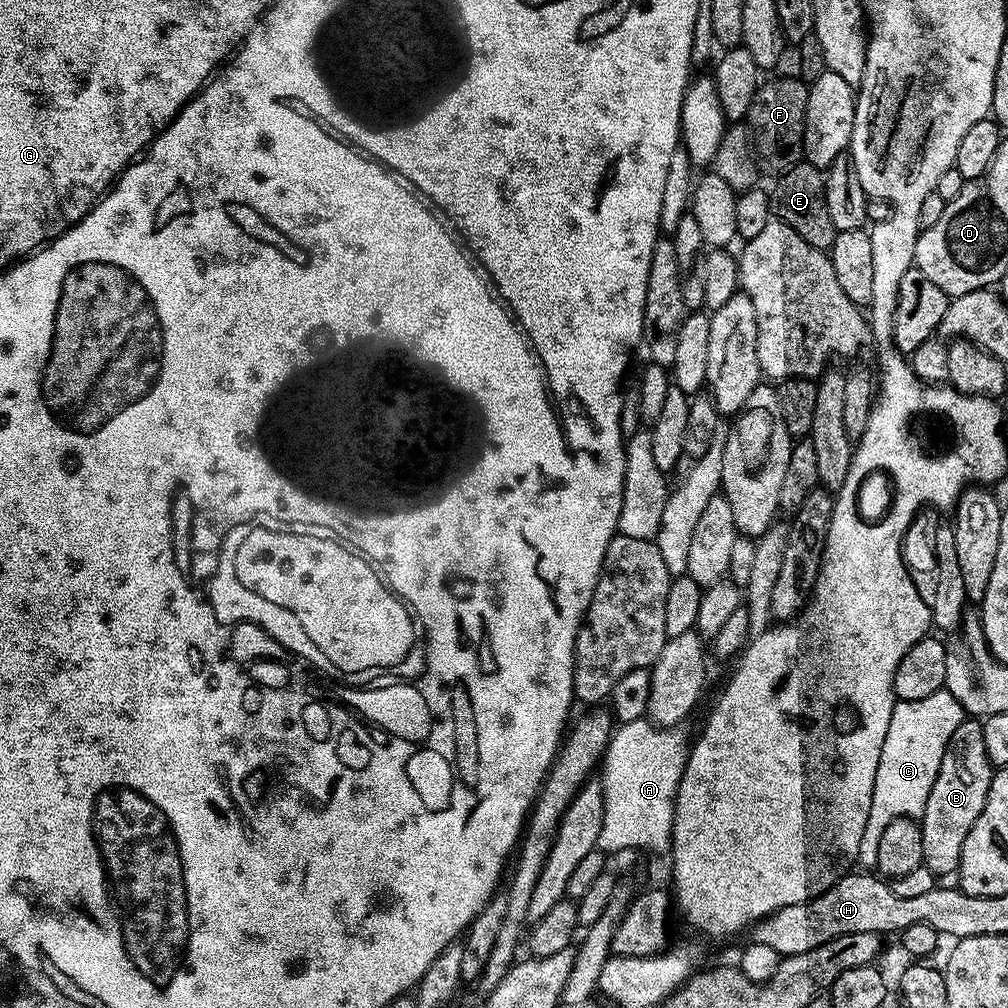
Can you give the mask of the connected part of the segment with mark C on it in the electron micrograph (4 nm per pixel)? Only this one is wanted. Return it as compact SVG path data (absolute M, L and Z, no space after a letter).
M945 688L927 698L897 701L892 708L889 729L882 744L878 771L874 778L869 817L862 834L857 863L866 870L873 869L877 862L878 843L890 822L900 817L919 819L924 815L926 800L938 776L942 756L952 734L966 713L960 702Z

